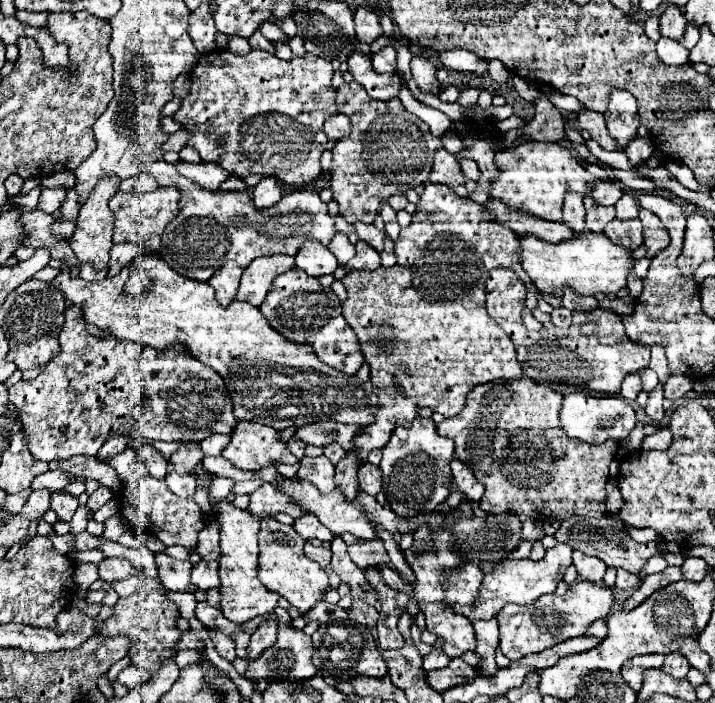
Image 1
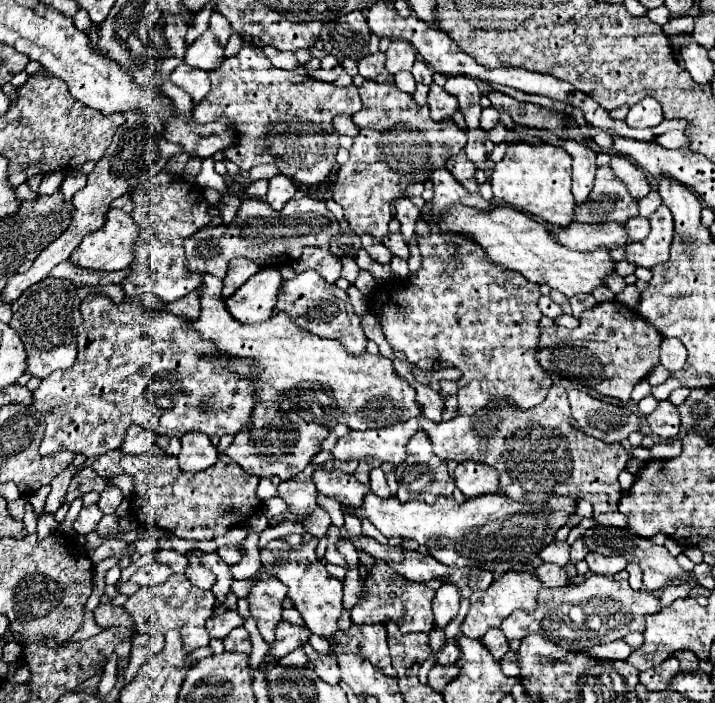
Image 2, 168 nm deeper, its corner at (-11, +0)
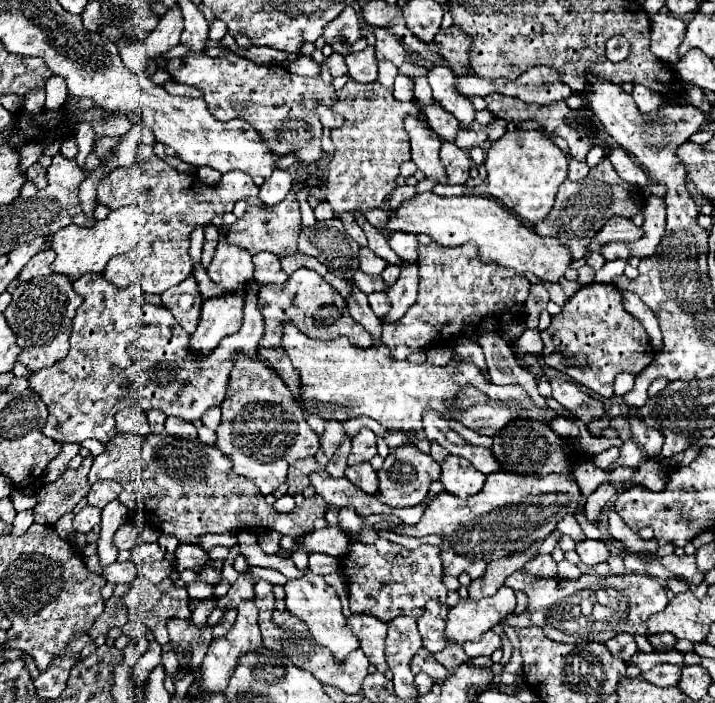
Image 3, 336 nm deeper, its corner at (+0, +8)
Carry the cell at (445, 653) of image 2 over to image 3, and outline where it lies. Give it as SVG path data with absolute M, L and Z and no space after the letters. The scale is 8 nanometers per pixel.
M447 644L445 650L441 650L441 652L435 654L435 658L439 660L439 664L445 664L445 668L447 668L449 674L453 674L457 670L457 666L461 666L463 662L469 660L459 644Z

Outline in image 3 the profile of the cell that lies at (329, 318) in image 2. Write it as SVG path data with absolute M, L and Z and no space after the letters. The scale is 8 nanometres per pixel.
M299 268L281 286L275 286L275 284L261 286L259 308L263 312L265 333L258 343L258 352L261 354L261 358L267 360L269 366L283 378L283 382L289 386L289 390L293 392L293 398L297 402L301 400L299 398L299 376L293 374L289 357L282 349L281 324L293 322L305 336L315 338L315 340L331 340L337 336L347 336L353 346L359 346L359 348L373 346L371 334L349 316L345 298L313 270Z

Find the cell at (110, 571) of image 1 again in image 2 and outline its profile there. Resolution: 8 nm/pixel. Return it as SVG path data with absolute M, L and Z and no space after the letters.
M150 562L146 566L140 566L132 576L130 576L130 582L138 584L138 586L156 586L156 584L162 584L170 578L172 570L166 566L166 564L160 564L160 562Z

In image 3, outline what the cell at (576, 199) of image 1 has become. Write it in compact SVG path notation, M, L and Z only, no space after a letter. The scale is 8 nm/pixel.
M569 158L569 180L583 180L589 174L589 166L587 162L577 162L575 158Z

